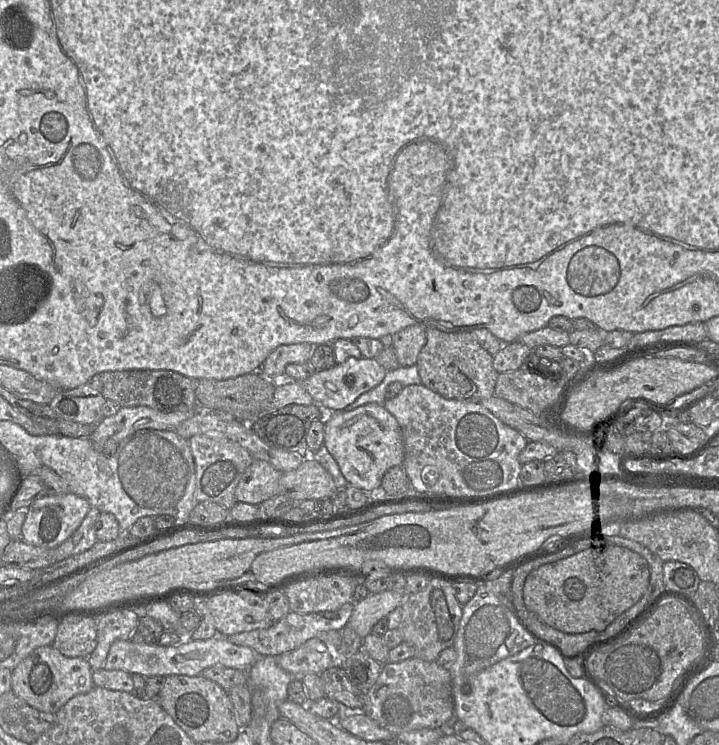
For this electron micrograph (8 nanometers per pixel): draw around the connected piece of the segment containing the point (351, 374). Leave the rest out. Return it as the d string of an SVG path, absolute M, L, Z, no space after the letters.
M349 358L332 368L316 371L311 377L301 383L312 397L314 404L332 410L342 410L352 404L360 395L378 386L387 371L374 358Z

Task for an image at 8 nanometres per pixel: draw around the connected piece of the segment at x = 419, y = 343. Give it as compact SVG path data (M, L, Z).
M409 326L393 336L393 347L401 367L410 367L417 362L418 355L426 342L424 326Z

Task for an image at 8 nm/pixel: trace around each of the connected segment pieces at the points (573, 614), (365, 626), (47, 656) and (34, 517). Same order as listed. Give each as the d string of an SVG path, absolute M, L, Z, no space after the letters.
M620 546L595 547L546 563L532 570L524 583L523 600L529 612L546 625L567 634L602 631L618 616L634 606L650 584L650 568L638 553Z
M391 590L370 594L364 600L354 603L347 626L364 639L380 619L387 618L390 612L402 605L406 596L406 593Z
M53 645L41 646L12 670L12 691L36 710L55 714L71 698L95 687L92 673L87 659L66 657Z
M73 493L46 495L37 499L28 509L21 529L21 539L33 546L55 549L78 529L90 508L85 498Z

